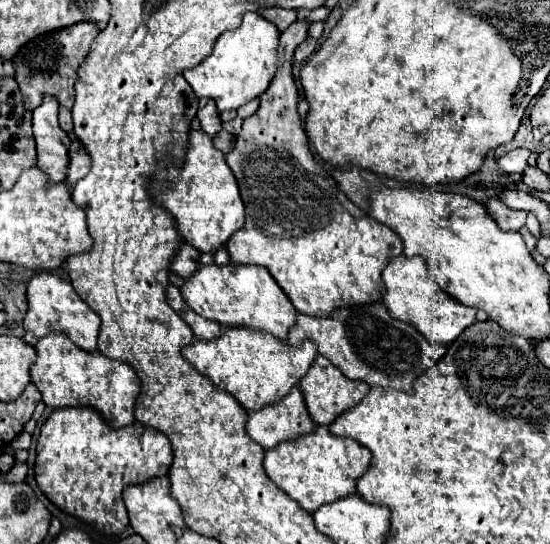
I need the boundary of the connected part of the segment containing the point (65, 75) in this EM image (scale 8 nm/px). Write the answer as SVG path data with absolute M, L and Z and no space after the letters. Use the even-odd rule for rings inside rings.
M80 22L74 26L68 26L58 32L44 34L36 40L32 40L26 48L22 48L16 58L16 80L20 86L20 92L24 96L24 106L28 110L34 110L44 94L52 94L60 102L60 126L64 132L72 132L72 106L74 106L74 82L78 66L86 60L86 54L90 50L92 40L96 38L98 30L94 28L94 22Z

